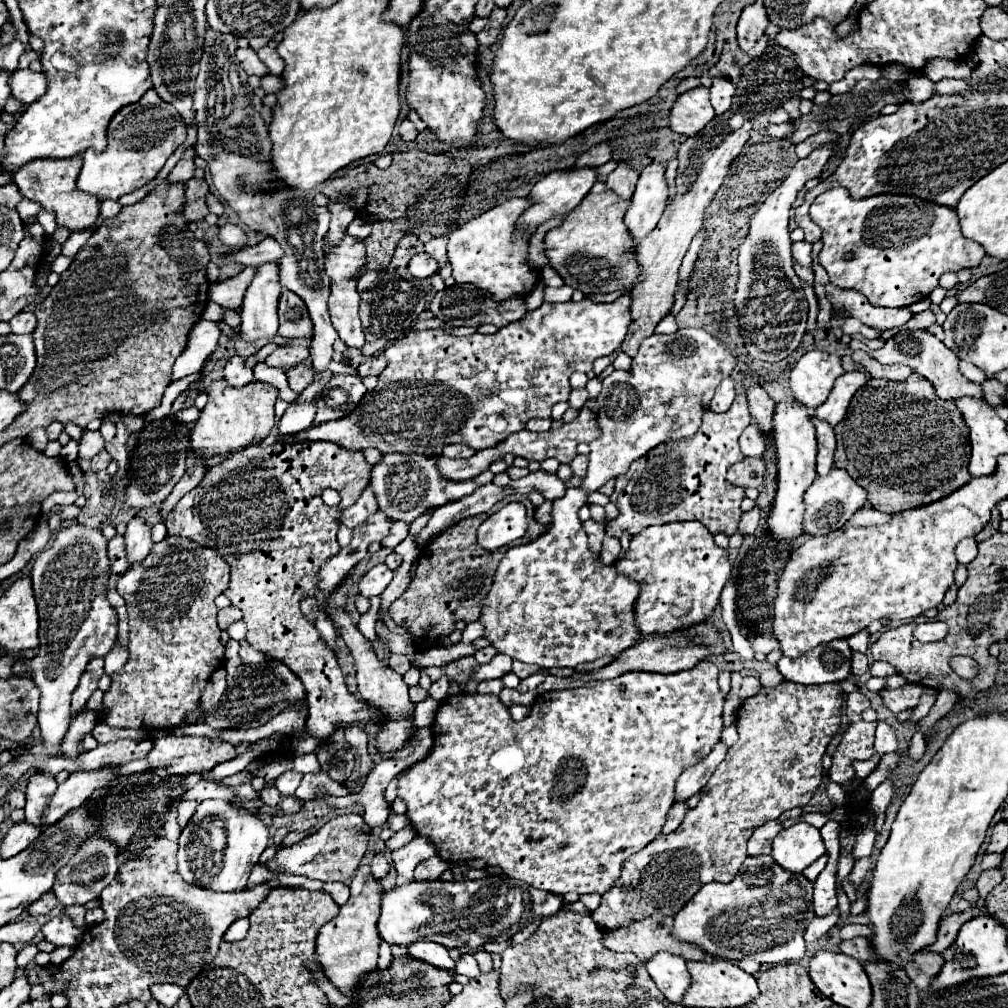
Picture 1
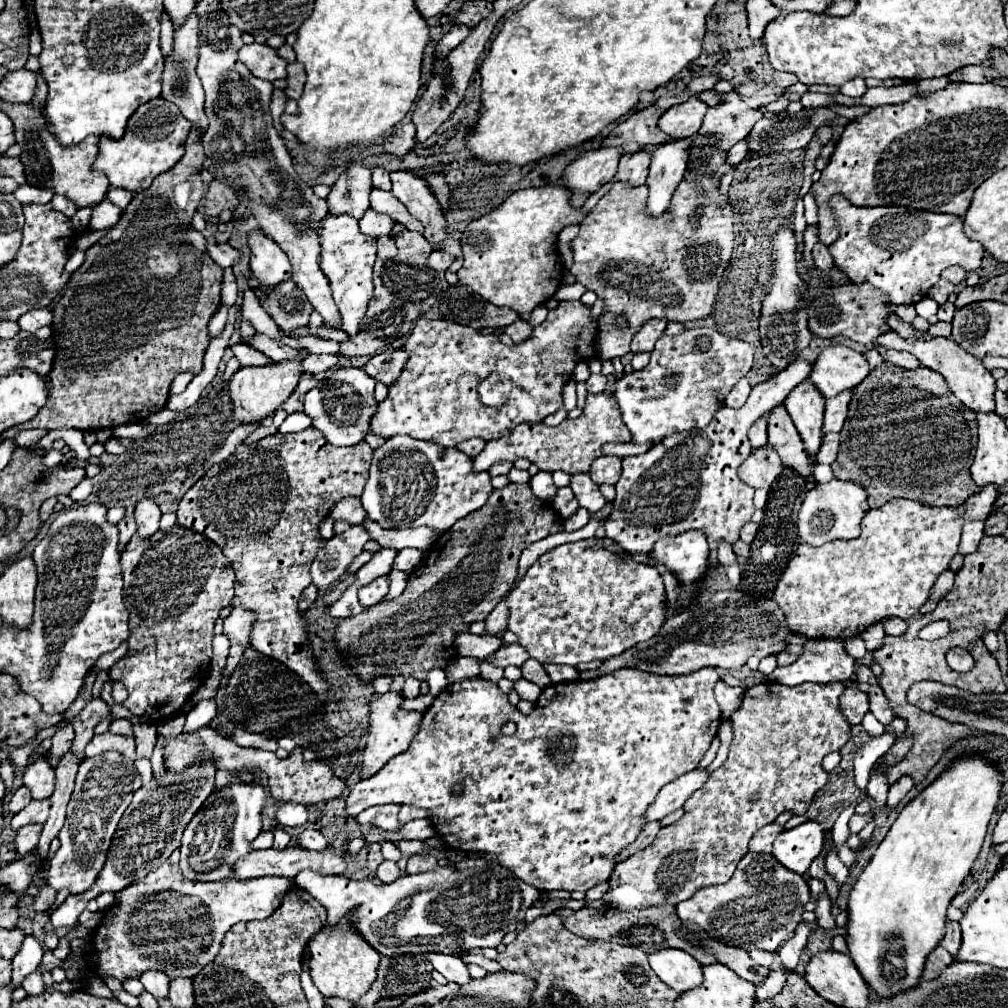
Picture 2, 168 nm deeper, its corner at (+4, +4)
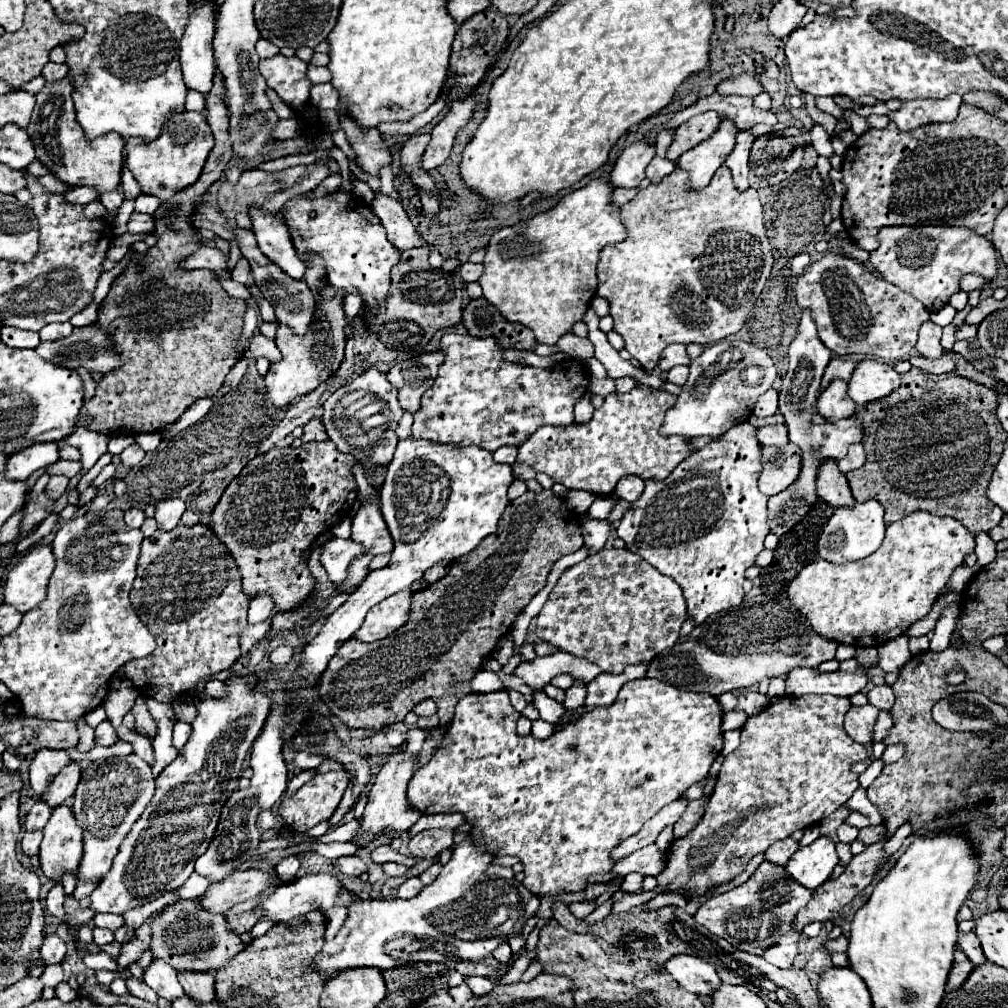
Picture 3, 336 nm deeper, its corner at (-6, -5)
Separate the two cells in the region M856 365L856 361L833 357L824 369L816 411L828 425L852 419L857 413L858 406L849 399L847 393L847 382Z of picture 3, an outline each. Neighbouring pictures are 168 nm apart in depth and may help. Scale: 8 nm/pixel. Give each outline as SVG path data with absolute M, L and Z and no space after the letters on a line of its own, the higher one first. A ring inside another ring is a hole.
M833 357L829 360L828 365L824 369L822 375L822 383L820 383L820 391L828 387L829 383L834 380L849 381L853 368L856 368L857 362L850 359L840 359Z
M834 380L818 395L816 411L825 423L832 424L840 420L854 418L858 406L849 399L847 382Z

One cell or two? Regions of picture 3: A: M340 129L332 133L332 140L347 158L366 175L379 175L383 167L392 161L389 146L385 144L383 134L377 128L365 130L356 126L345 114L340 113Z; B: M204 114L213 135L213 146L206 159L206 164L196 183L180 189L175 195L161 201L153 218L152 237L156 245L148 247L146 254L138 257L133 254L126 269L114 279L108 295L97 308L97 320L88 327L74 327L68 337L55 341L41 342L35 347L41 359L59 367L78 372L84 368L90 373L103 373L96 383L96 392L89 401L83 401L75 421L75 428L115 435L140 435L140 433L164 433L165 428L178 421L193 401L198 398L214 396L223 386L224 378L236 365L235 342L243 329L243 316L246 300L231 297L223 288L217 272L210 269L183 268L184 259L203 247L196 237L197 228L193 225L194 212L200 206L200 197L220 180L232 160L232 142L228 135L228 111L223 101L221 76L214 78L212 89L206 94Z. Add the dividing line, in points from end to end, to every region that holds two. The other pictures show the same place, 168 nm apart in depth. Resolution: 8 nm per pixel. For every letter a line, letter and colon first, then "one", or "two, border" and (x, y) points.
A: two, border (340, 128), (343, 130), (345, 138), (355, 156), (354, 161)
B: two, border (93, 326), (108, 335), (112, 341), (111, 350), (120, 362), (103, 373)

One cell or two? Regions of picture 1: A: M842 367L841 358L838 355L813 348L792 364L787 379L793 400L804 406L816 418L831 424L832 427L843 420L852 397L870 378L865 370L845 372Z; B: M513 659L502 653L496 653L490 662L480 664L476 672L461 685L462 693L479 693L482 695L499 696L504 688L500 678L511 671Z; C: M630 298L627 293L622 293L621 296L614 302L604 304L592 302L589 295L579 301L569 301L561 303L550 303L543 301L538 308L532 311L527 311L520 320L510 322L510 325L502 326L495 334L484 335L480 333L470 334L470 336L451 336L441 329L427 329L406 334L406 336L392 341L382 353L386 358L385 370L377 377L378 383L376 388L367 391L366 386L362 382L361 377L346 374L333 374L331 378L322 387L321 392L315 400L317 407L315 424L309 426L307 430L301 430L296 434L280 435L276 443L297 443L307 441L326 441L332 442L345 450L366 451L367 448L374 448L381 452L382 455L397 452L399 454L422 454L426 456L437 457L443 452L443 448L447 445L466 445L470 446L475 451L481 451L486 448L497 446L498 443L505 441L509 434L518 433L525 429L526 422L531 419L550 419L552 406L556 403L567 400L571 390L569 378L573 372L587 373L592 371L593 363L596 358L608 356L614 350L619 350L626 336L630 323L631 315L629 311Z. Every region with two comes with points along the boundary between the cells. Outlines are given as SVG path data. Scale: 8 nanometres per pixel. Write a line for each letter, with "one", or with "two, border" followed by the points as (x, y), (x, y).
A: two, border (845, 372), (833, 382), (827, 397), (812, 413)
B: two, border (499, 679), (489, 678), (480, 681), (476, 686), (477, 692)
C: two, border (366, 390), (356, 405), (344, 416), (315, 423)

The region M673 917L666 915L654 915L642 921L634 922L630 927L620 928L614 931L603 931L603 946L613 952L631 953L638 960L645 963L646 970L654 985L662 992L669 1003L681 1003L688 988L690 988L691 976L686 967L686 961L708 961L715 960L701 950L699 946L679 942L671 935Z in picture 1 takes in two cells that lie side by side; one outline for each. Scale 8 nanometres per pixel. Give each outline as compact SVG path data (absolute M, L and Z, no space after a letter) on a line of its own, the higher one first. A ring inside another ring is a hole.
M654 915L645 918L642 921L634 922L630 927L620 928L614 931L603 931L603 946L613 952L631 953L638 957L642 963L648 962L656 954L667 952L675 954L681 958L695 961L708 961L715 960L701 950L699 946L688 944L687 942L679 942L671 935L671 928L673 926L673 917L666 915Z
M661 952L645 962L650 979L669 1003L681 1003L690 988L691 976L686 961L678 955Z

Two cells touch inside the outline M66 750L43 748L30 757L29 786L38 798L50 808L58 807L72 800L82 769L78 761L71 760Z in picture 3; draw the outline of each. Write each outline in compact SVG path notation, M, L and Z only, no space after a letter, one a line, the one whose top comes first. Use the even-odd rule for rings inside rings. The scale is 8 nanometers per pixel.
M43 748L30 757L29 786L38 798L43 798L56 775L71 761L66 752Z
M71 760L61 769L53 779L51 786L42 798L50 808L58 807L72 800L78 783L80 783L82 769L78 761Z

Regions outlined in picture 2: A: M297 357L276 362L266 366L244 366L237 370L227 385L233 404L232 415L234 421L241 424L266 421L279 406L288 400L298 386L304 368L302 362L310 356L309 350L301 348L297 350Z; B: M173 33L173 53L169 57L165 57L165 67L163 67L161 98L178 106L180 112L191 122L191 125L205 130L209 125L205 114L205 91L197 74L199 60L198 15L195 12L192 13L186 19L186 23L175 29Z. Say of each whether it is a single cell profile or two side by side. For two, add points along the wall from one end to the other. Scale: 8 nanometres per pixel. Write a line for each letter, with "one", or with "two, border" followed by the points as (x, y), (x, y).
A: one
B: one

